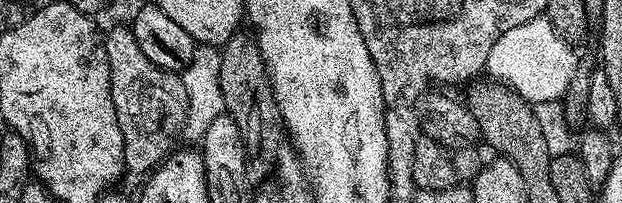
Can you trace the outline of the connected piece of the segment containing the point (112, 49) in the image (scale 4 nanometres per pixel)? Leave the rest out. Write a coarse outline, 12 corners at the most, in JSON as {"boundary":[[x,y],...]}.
{"boundary":[[128,25],[103,41],[125,170],[169,157],[187,116],[180,73]]}

